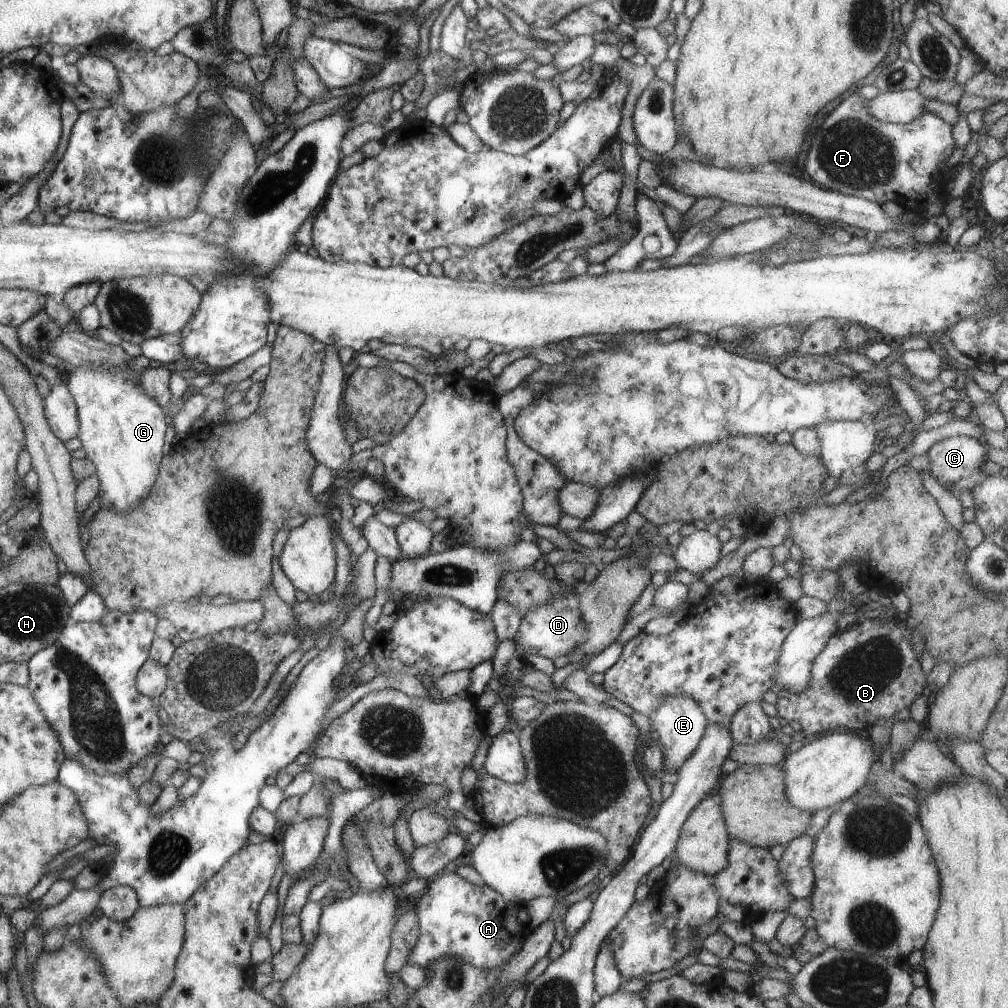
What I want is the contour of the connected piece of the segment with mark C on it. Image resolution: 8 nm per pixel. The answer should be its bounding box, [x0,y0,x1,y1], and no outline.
[927,435,988,494]

